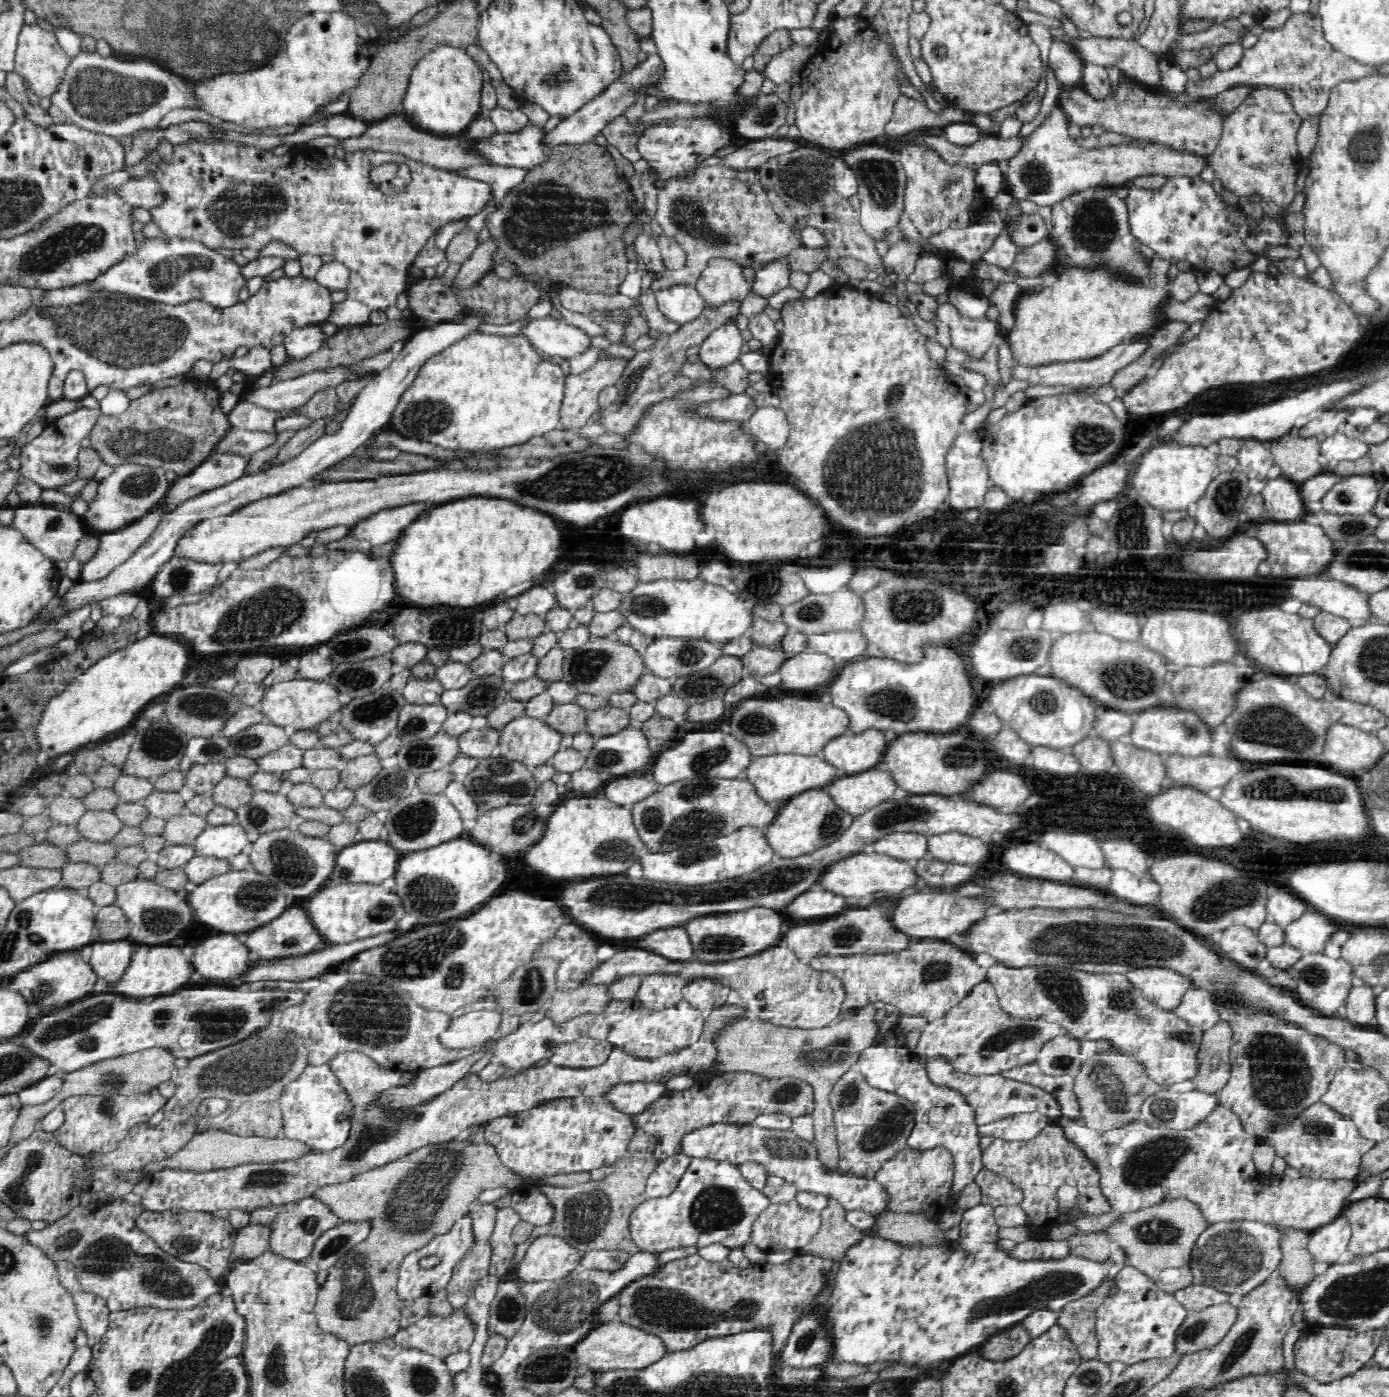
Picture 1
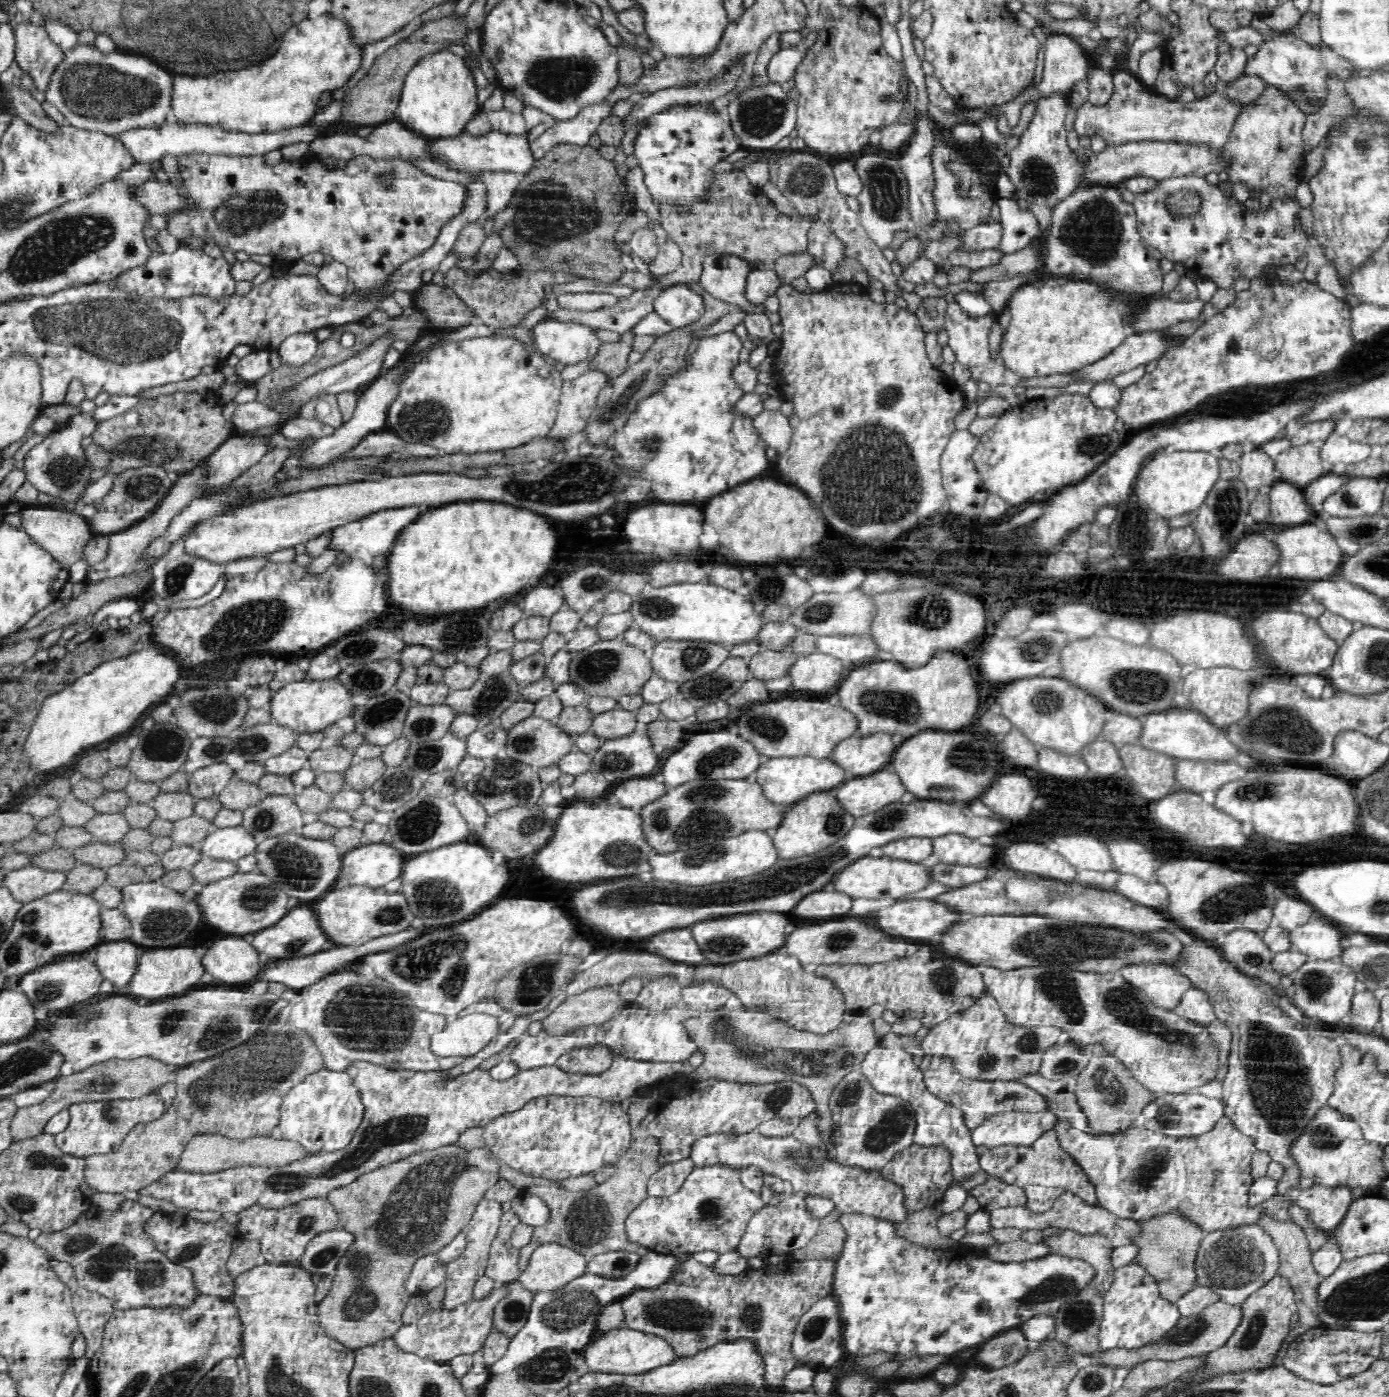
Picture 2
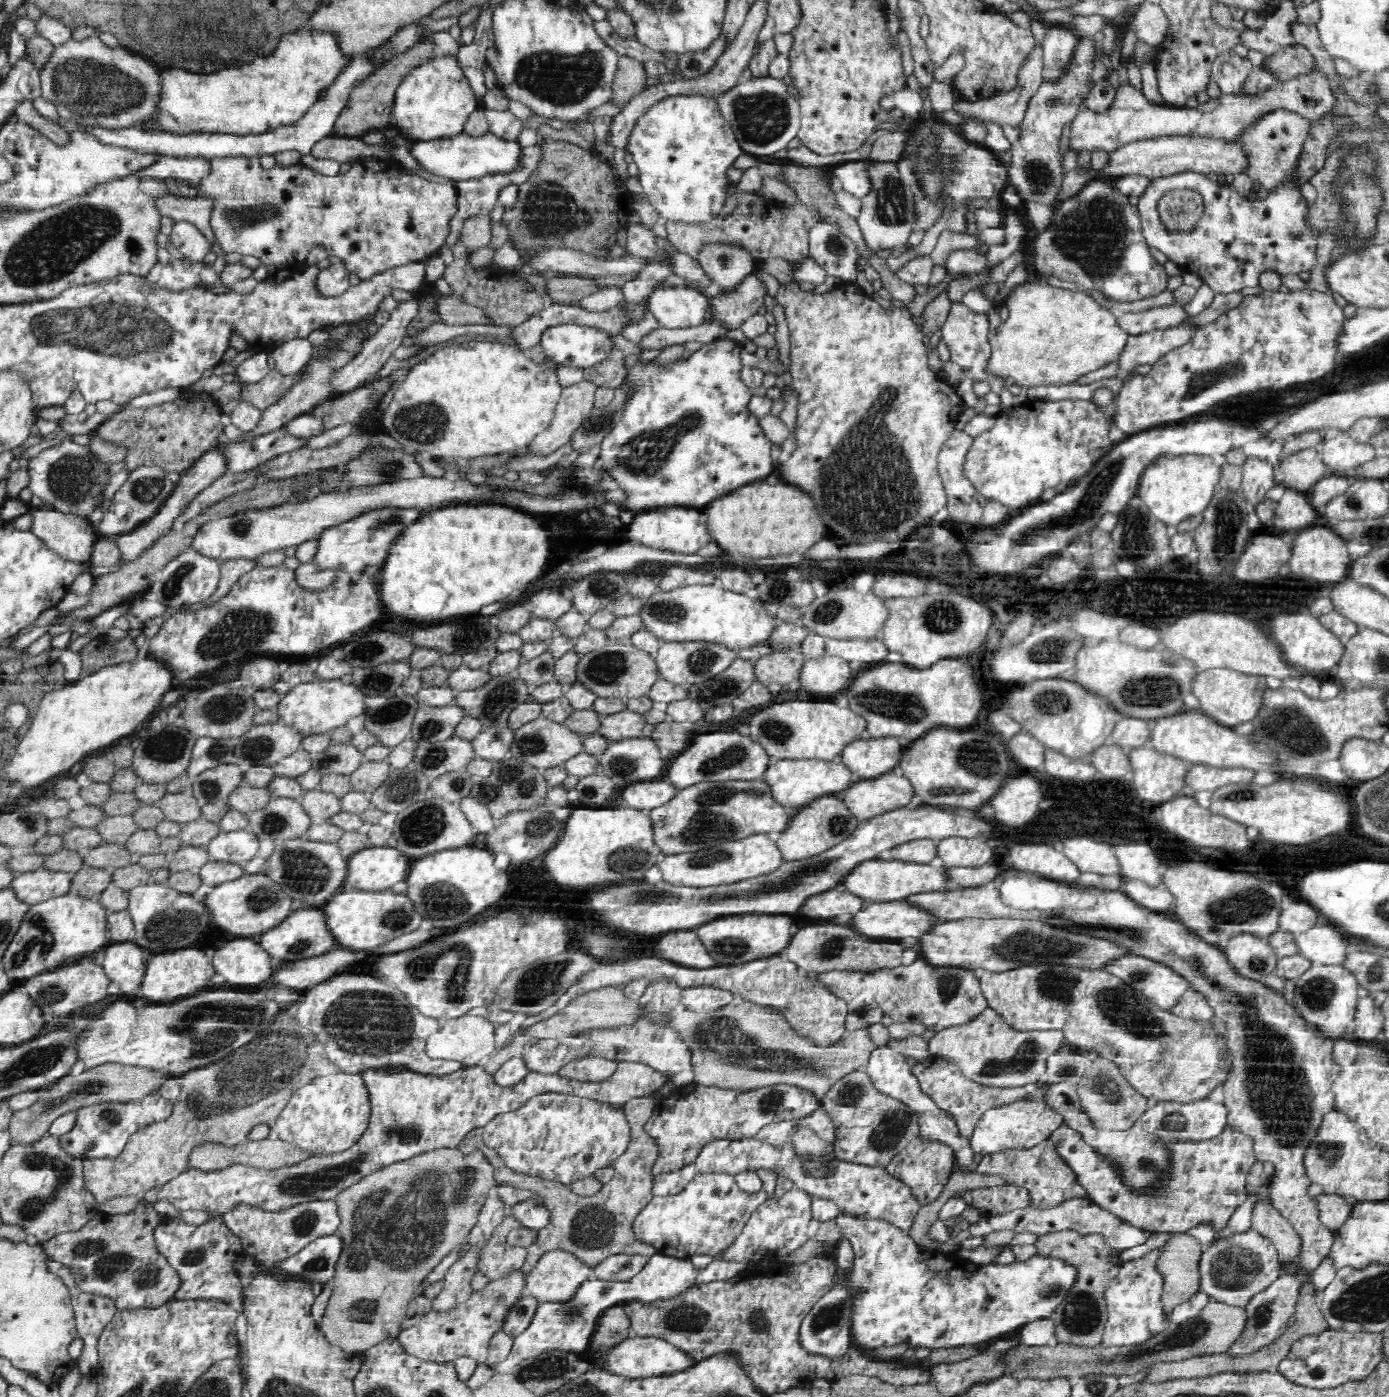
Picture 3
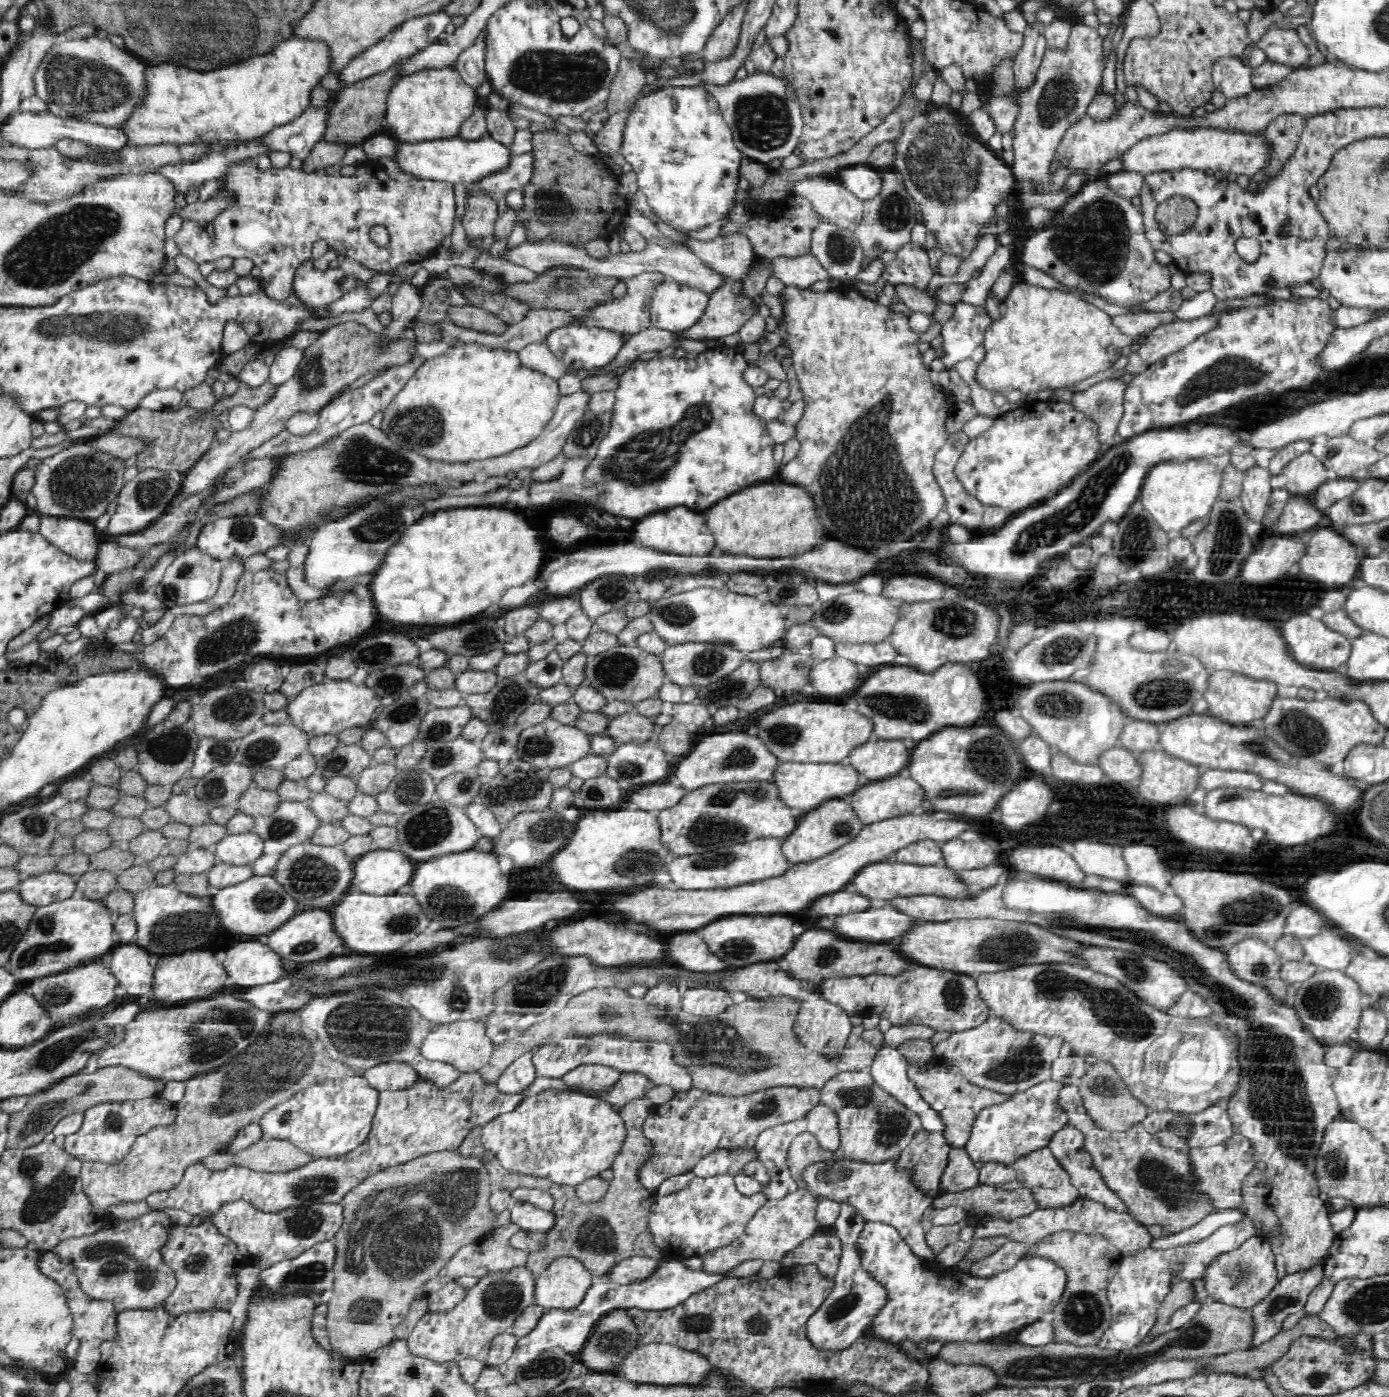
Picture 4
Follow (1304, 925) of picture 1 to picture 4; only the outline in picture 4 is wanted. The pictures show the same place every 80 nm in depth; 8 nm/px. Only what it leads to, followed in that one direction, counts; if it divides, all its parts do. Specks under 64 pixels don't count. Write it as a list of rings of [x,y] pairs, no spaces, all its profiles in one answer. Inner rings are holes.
[[[1320,928],[1310,938],[1300,941],[1304,949],[1304,960],[1311,962],[1316,968],[1345,971],[1347,964],[1353,959],[1350,944],[1342,936],[1334,934],[1334,930]]]

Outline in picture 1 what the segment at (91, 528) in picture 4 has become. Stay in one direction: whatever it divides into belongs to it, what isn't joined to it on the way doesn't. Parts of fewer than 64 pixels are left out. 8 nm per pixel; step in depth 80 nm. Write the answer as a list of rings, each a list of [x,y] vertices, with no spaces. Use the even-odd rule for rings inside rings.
[[[21,504],[14,509],[12,518],[13,527],[19,531],[24,538],[27,538],[42,554],[51,558],[53,562],[71,560],[71,552],[77,540],[84,534],[91,531],[87,528],[80,516],[70,510],[57,510],[50,505],[44,504]]]

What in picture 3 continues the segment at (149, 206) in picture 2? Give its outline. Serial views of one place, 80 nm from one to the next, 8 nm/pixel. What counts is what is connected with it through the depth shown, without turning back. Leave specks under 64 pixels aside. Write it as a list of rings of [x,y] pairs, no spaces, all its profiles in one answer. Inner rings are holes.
[[[169,191],[151,201],[160,216],[167,216],[176,222],[190,222],[200,230],[210,243],[216,240],[209,223],[214,202],[202,197],[176,196],[176,194],[170,194]]]

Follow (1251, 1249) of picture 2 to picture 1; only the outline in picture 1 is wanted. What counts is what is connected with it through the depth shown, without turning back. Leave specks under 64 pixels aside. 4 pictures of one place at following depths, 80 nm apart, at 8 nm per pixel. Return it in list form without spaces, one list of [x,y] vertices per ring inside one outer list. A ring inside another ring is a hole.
[[[1240,1219],[1234,1222],[1210,1223],[1194,1241],[1189,1265],[1195,1282],[1232,1293],[1239,1300],[1265,1282],[1282,1262],[1282,1240],[1286,1228],[1277,1223]]]

